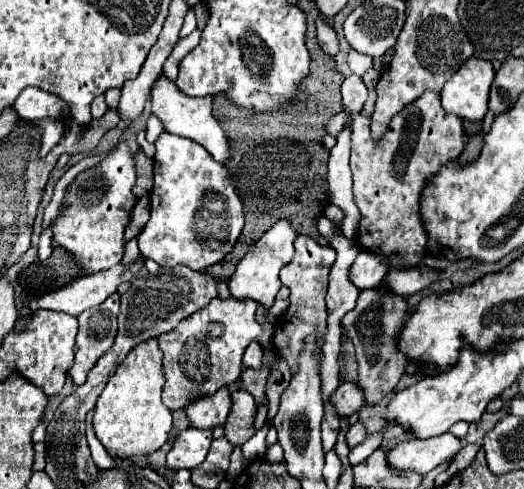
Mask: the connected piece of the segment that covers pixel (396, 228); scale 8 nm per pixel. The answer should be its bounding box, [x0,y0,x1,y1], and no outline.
[327,90,465,268]

